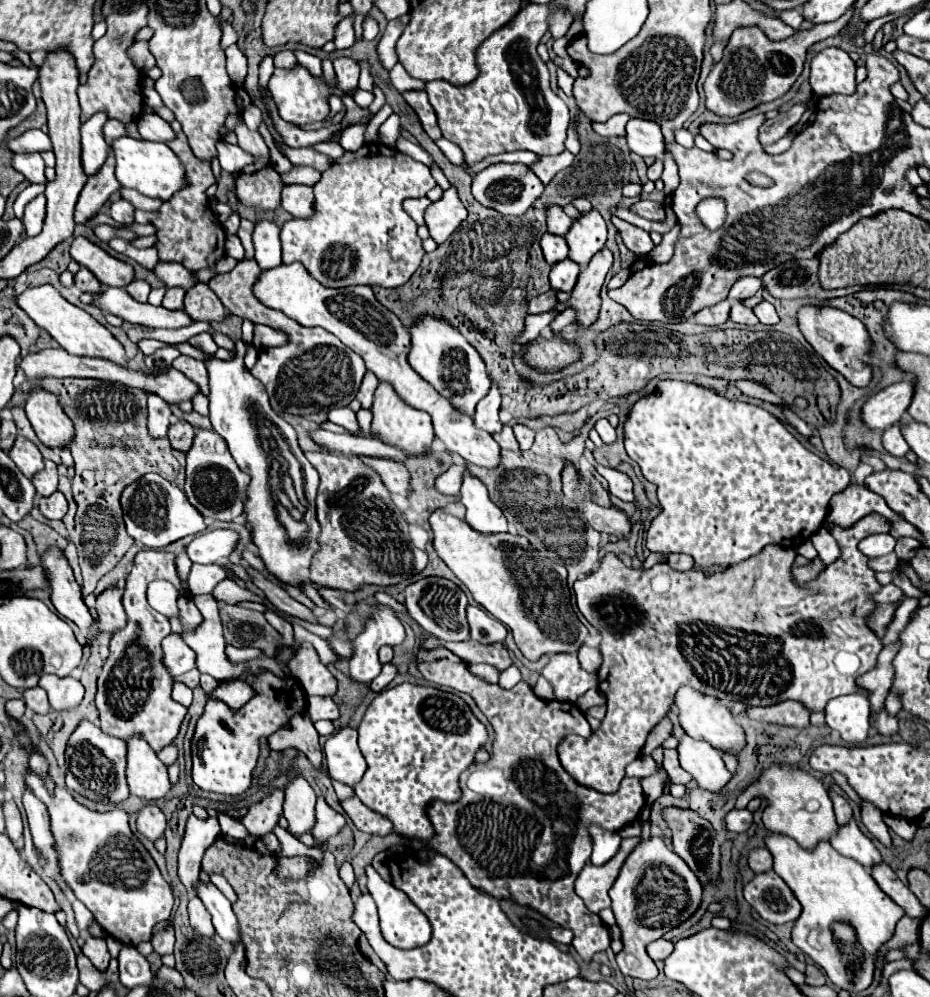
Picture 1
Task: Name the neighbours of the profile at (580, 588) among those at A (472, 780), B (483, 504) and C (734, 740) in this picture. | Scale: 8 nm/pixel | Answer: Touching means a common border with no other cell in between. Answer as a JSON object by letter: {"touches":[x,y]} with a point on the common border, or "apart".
{"A":{"touches":[573,777]},"B":"apart","C":{"touches":[699,692]}}

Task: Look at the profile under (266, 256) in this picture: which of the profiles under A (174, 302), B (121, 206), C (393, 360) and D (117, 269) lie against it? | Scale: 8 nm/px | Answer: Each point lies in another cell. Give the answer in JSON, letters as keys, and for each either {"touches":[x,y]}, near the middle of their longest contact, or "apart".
{"A":"apart","B":"apart","C":{"touches":[273,267]},"D":"apart"}

